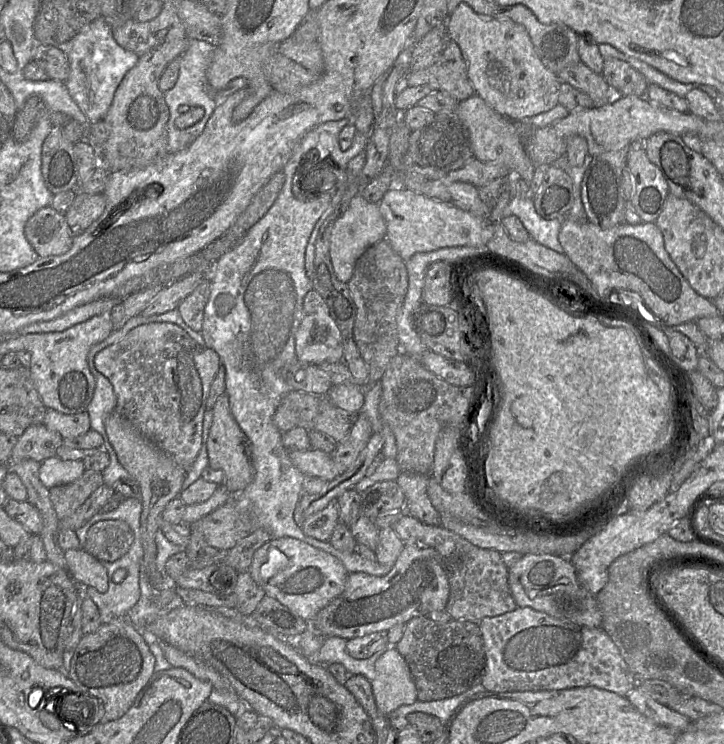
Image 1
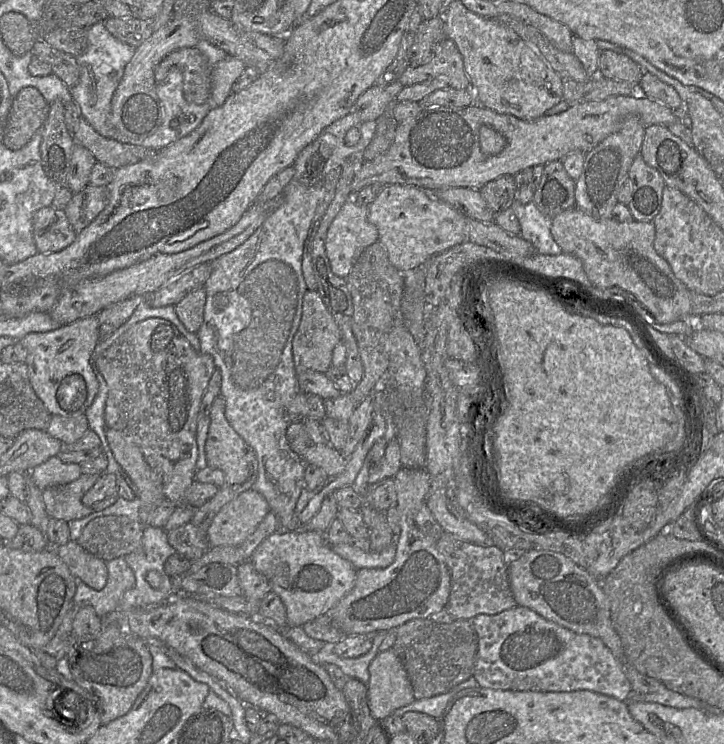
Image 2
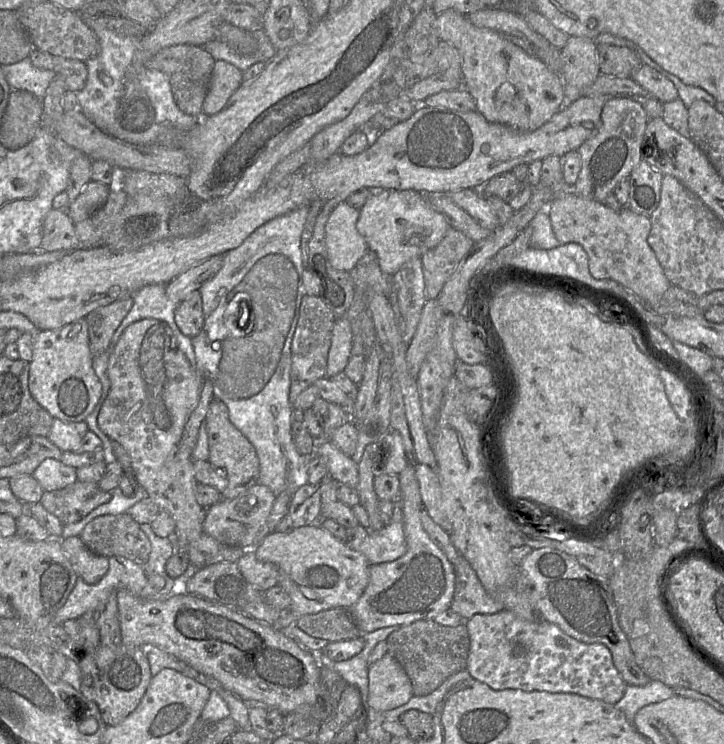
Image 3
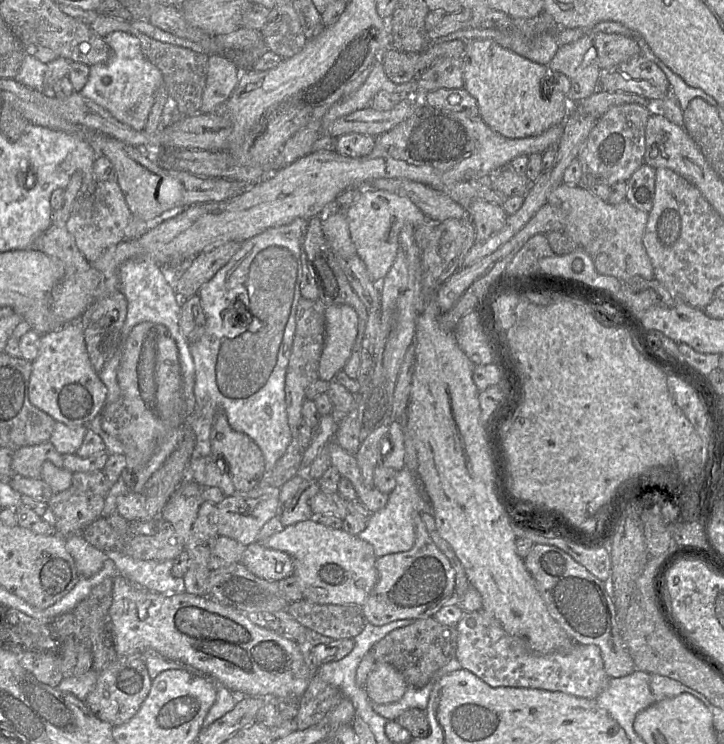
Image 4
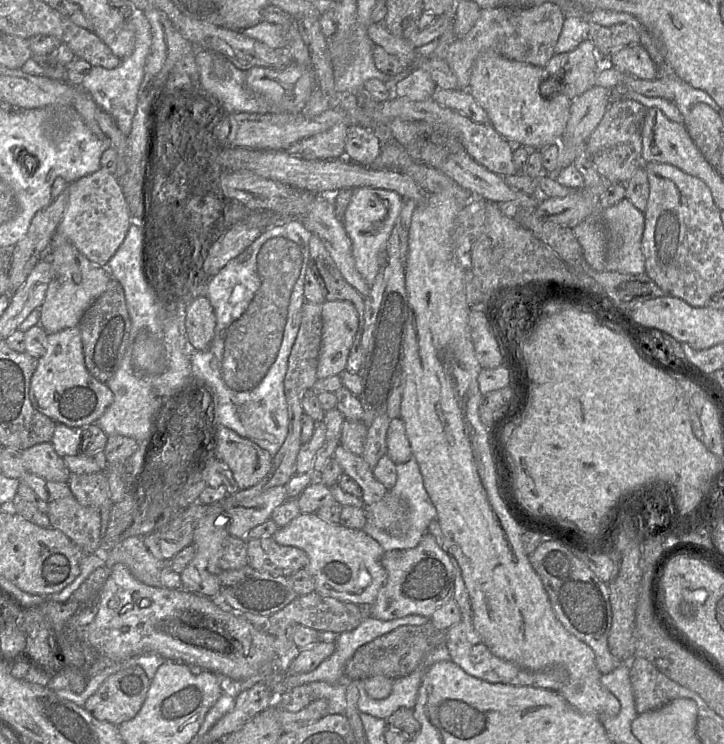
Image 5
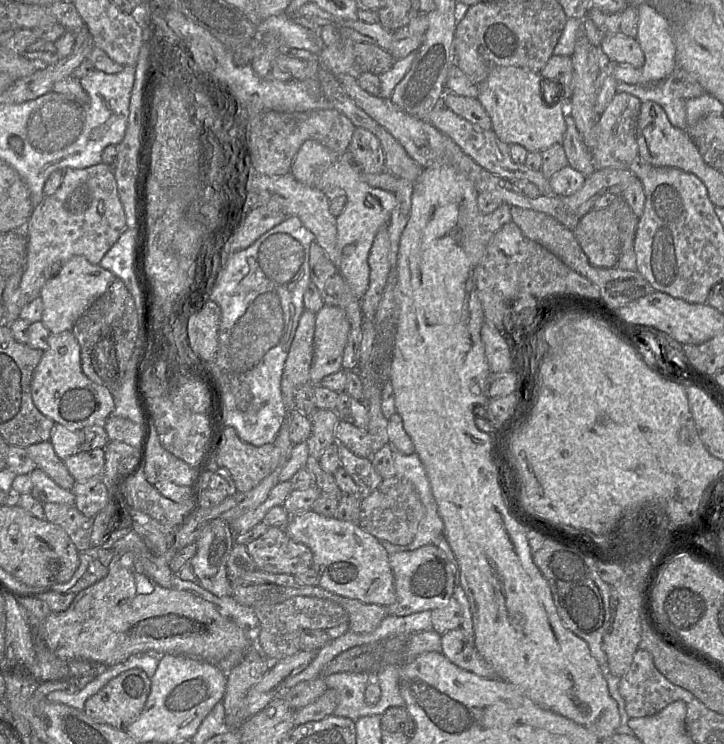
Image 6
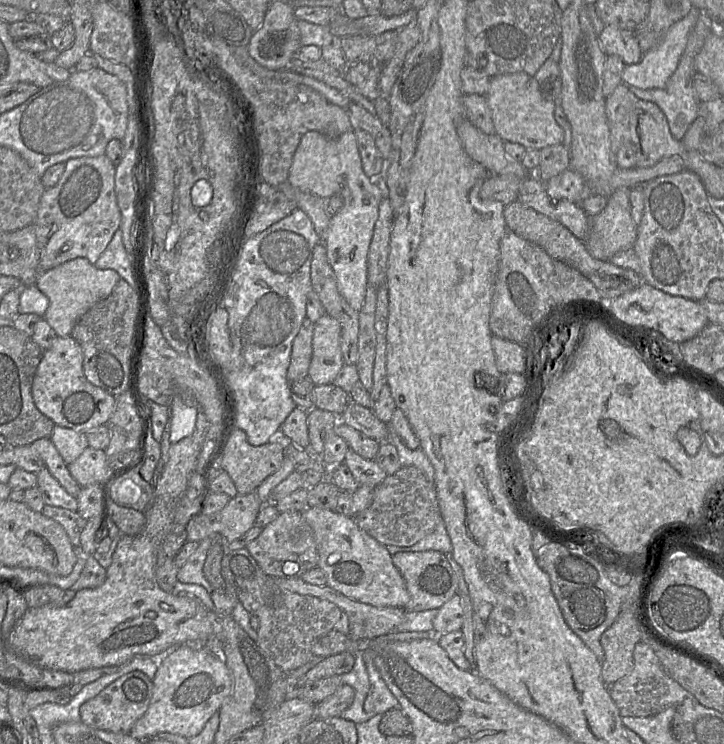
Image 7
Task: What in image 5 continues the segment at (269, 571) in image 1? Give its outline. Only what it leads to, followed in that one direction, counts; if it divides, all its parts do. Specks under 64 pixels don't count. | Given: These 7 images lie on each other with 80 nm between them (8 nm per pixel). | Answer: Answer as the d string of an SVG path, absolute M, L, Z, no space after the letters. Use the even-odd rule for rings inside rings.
M301 513L272 537L280 545L298 547L307 554L308 564L304 568L314 580L314 591L321 596L372 605L386 581L387 573L381 563L385 551L362 529L325 522L316 513Z

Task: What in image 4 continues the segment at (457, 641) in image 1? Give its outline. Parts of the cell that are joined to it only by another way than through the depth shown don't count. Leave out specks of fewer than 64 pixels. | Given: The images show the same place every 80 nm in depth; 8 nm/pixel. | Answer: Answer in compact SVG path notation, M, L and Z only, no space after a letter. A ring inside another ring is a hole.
M430 617L391 631L374 644L369 653L373 655L375 663L388 663L398 670L408 686L422 688L440 668L455 658L457 640L455 626L441 624Z

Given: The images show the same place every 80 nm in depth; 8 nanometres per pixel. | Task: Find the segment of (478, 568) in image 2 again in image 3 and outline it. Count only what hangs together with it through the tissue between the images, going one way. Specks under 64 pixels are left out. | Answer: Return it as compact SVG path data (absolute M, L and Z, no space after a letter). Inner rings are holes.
M459 552L453 568L455 591L450 608L459 614L463 621L475 614L494 614L504 610L503 604L486 592L476 572Z

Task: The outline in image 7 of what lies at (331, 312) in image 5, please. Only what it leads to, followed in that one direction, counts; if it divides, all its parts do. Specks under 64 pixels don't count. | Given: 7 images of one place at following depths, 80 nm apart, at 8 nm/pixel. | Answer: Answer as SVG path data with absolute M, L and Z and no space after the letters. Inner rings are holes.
M325 313L314 323L308 377L314 385L332 384L343 365L341 326Z

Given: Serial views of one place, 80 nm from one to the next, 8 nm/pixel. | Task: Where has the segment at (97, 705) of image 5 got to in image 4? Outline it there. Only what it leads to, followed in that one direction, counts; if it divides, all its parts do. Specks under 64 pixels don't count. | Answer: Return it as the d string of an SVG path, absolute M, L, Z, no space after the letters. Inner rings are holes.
M143 656L119 657L98 672L96 684L87 695L85 703L98 719L113 727L118 726L138 712L149 693L151 681Z

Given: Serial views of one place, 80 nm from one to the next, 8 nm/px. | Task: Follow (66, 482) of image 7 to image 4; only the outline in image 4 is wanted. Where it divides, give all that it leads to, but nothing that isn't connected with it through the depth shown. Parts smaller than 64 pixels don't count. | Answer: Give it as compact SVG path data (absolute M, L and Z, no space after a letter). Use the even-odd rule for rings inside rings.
M50 441L16 449L11 469L14 476L41 478L41 468L45 461L51 461L56 467L64 468L64 456Z

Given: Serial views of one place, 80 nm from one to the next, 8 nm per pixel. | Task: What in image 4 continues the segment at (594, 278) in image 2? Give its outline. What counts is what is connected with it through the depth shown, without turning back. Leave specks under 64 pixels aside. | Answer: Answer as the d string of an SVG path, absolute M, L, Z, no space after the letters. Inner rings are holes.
M564 183L550 193L548 203L563 211L565 226L562 231L587 252L599 274L613 276L620 282L634 277L654 279L654 269L643 245L648 213L637 209L627 200L611 205L586 187Z

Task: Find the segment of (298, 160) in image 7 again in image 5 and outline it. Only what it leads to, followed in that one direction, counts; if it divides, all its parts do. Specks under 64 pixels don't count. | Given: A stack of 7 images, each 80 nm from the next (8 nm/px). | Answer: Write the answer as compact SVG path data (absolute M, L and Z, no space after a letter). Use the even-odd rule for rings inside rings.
M359 187L353 189L351 201L340 218L352 244L356 269L370 286L385 265L387 242L403 203L404 199L395 191Z

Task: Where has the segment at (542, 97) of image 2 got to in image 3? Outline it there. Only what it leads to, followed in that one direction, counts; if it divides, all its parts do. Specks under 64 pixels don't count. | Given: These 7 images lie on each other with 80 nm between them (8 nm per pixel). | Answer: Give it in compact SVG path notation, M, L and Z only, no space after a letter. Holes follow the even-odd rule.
M447 9L437 15L435 29L440 41L451 44L459 51L462 59L463 88L474 98L476 110L487 121L503 124L518 131L530 132L549 121L561 105L567 102L560 75L551 71L540 59L515 45L508 37L490 29L474 26L465 15L453 9Z

